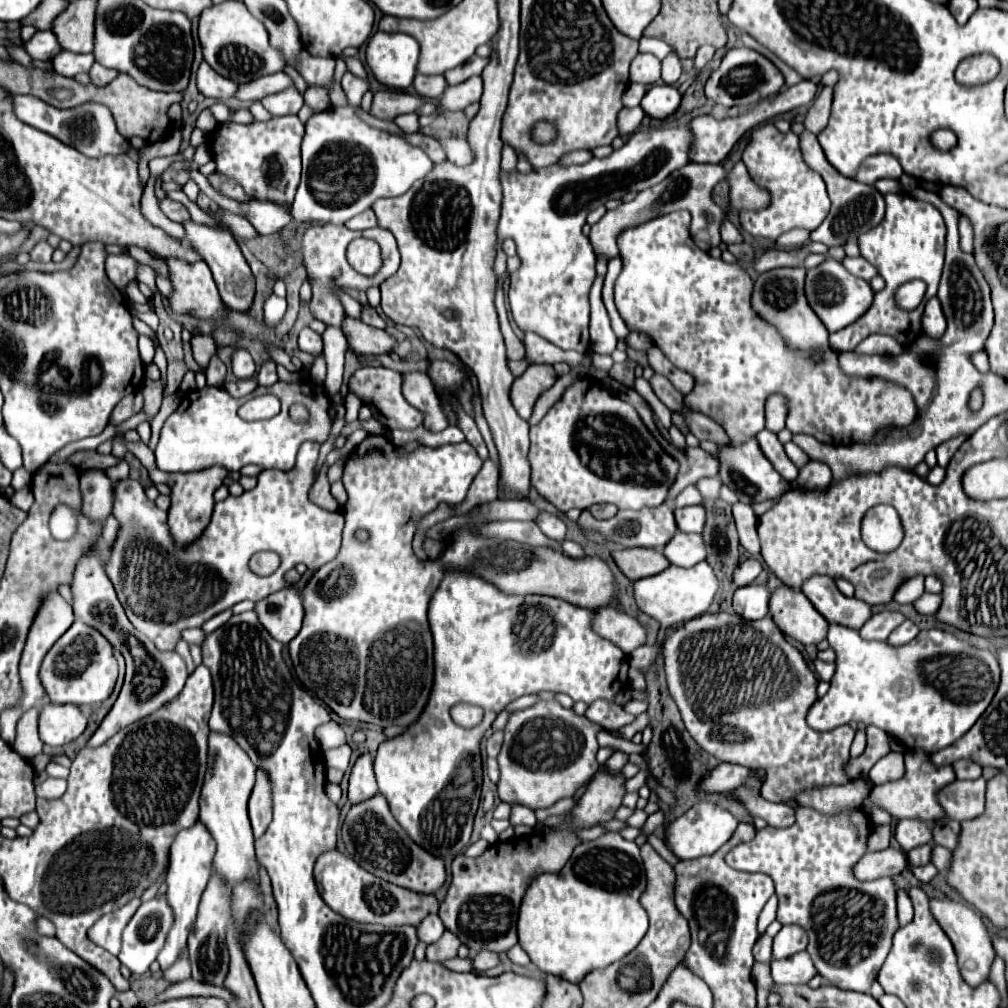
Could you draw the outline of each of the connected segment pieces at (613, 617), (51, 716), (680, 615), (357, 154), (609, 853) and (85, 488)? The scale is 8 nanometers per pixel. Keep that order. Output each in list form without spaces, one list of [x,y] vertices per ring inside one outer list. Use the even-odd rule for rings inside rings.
[[[609,605],[597,609],[595,615],[597,615],[597,633],[603,639],[615,643],[625,655],[631,655],[637,647],[647,643],[645,627],[635,617],[627,615],[623,609]]]
[[[47,703],[39,713],[39,739],[45,745],[61,747],[77,739],[87,727],[87,717],[77,705]]]
[[[701,561],[689,569],[671,565],[665,571],[661,571],[659,575],[635,581],[635,601],[637,601],[639,609],[643,613],[651,615],[653,619],[657,619],[663,627],[671,627],[671,625],[677,625],[677,623],[703,615],[709,609],[709,605],[713,603],[717,591],[719,591],[719,579],[715,577],[715,573],[707,561]]]
[[[347,71],[341,85],[347,95],[347,105],[315,113],[305,123],[305,137],[301,145],[303,173],[291,205],[291,215],[297,221],[283,229],[285,237],[291,237],[295,227],[305,219],[345,225],[351,217],[371,209],[375,199],[399,197],[407,193],[417,179],[423,179],[433,171],[433,161],[421,147],[411,145],[401,135],[375,129],[357,115],[361,97],[369,89],[363,79]]]
[[[605,833],[595,841],[579,843],[559,873],[539,875],[529,885],[519,909],[519,945],[543,973],[579,983],[589,971],[597,967],[609,967],[611,963],[629,955],[643,939],[649,923],[647,911],[641,907],[639,897],[643,895],[645,887],[643,859],[635,841],[625,841],[619,833]]]
[[[89,469],[81,473],[81,493],[83,493],[83,511],[89,519],[105,521],[111,513],[113,503],[113,483],[103,469]]]

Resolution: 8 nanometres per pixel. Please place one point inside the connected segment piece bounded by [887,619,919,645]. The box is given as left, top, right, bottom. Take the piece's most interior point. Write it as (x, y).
(907, 630)

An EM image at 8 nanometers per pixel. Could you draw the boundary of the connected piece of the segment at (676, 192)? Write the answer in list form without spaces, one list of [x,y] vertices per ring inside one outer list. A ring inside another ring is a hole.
[[[689,163],[677,171],[673,171],[665,181],[641,191],[635,195],[633,201],[629,203],[621,203],[617,209],[611,209],[603,215],[603,219],[599,223],[595,223],[591,227],[591,245],[595,249],[597,255],[605,255],[607,259],[615,257],[613,251],[619,251],[617,249],[617,235],[619,231],[623,231],[625,227],[635,227],[643,221],[649,221],[657,215],[667,215],[671,211],[677,211],[677,209],[685,209],[691,213],[691,239],[693,243],[703,249],[703,251],[709,251],[711,247],[717,247],[721,243],[721,237],[719,237],[719,223],[721,223],[721,217],[725,215],[713,201],[713,187],[715,183],[719,183],[723,179],[723,167],[721,165],[713,165],[713,163]]]

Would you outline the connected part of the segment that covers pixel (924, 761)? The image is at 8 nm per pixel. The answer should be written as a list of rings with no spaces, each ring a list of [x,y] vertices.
[[[917,751],[917,755],[905,755],[905,775],[901,779],[873,787],[869,797],[897,819],[911,817],[911,819],[925,819],[927,823],[937,823],[943,817],[947,817],[937,801],[937,793],[939,789],[951,785],[953,781],[955,781],[953,767],[937,769],[933,767],[933,763],[929,763],[929,755],[921,755],[921,751]]]

